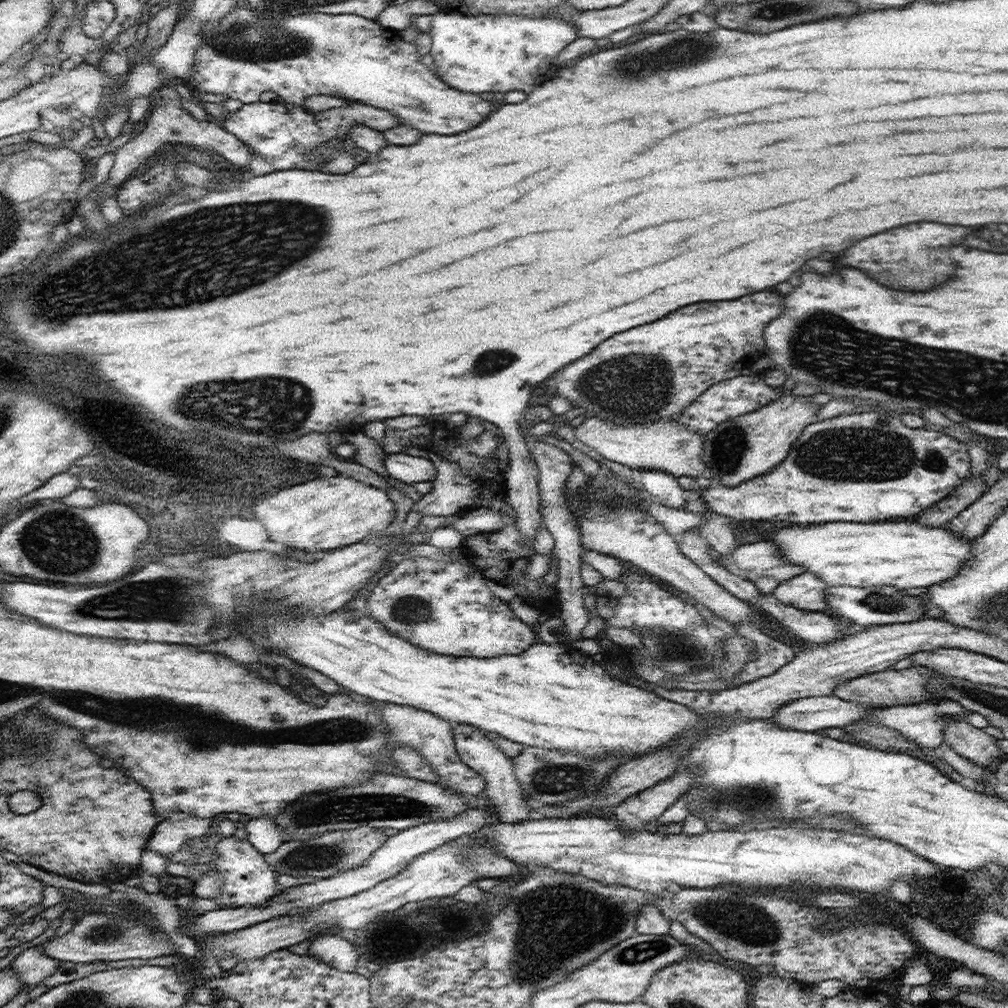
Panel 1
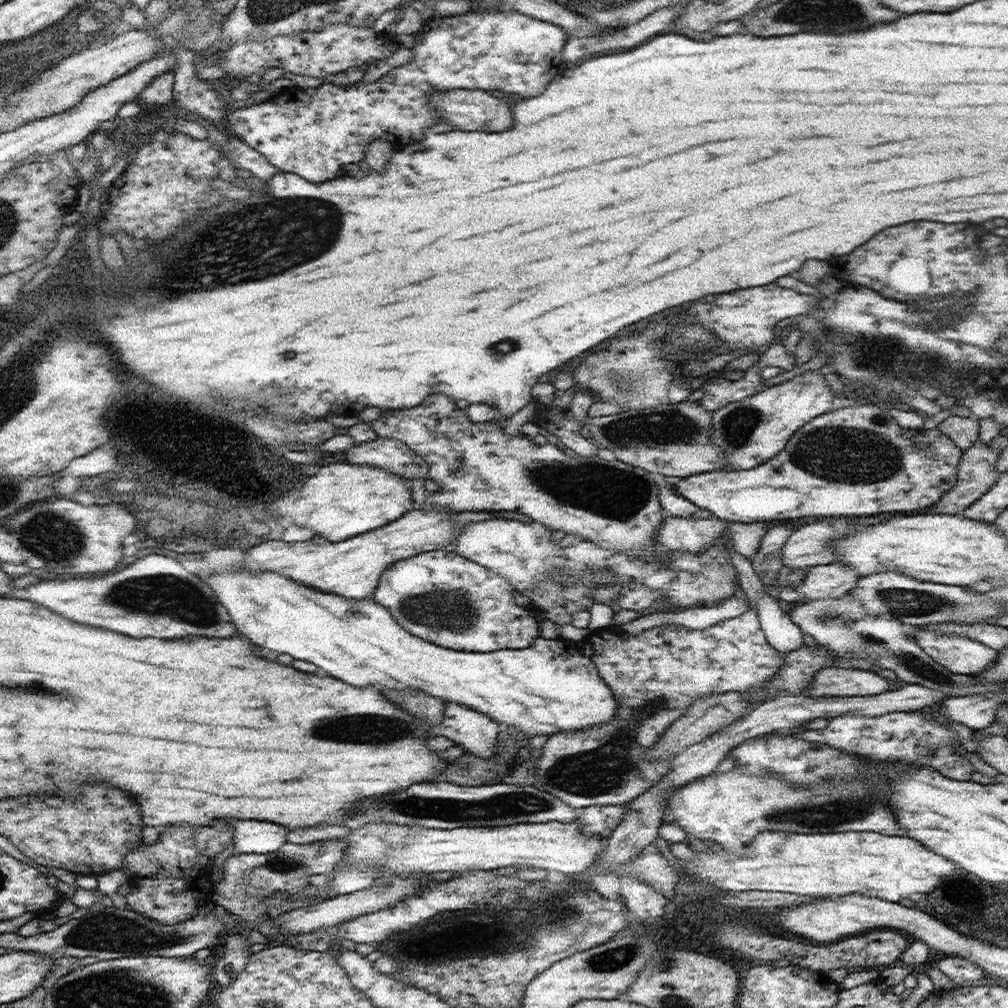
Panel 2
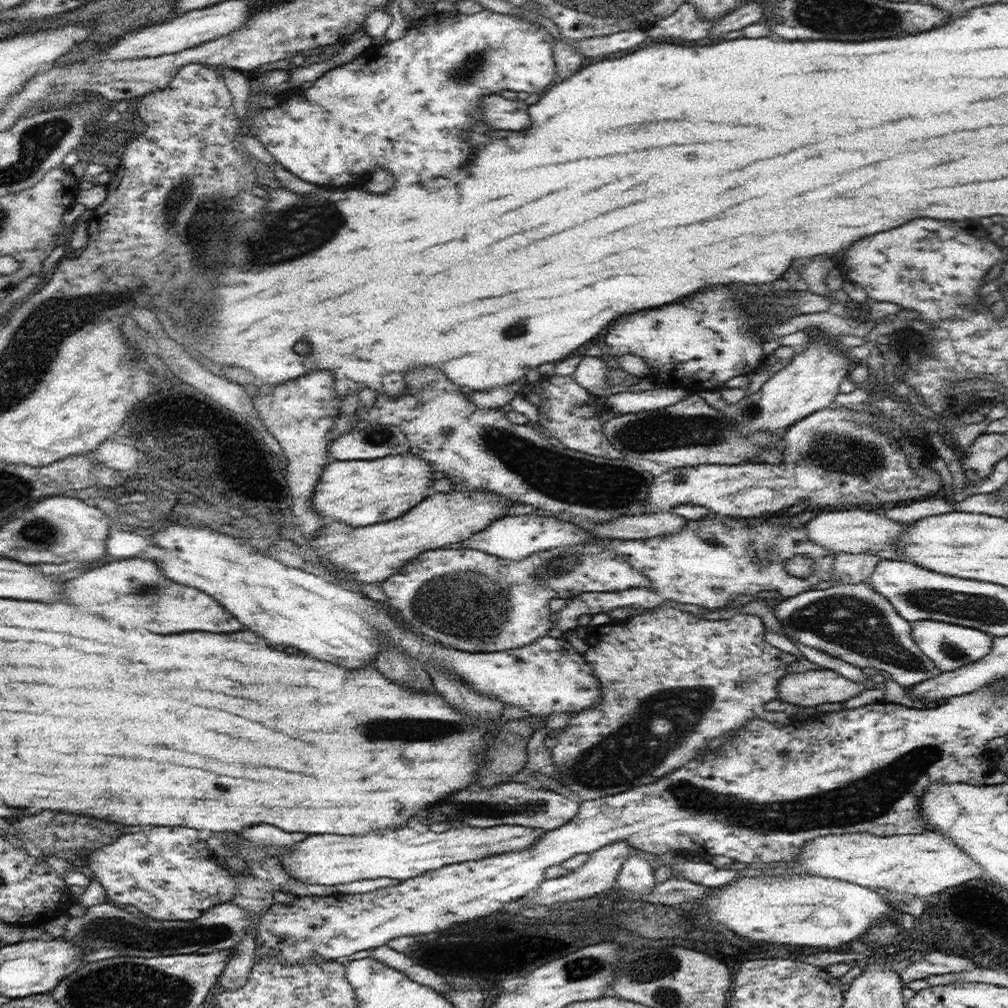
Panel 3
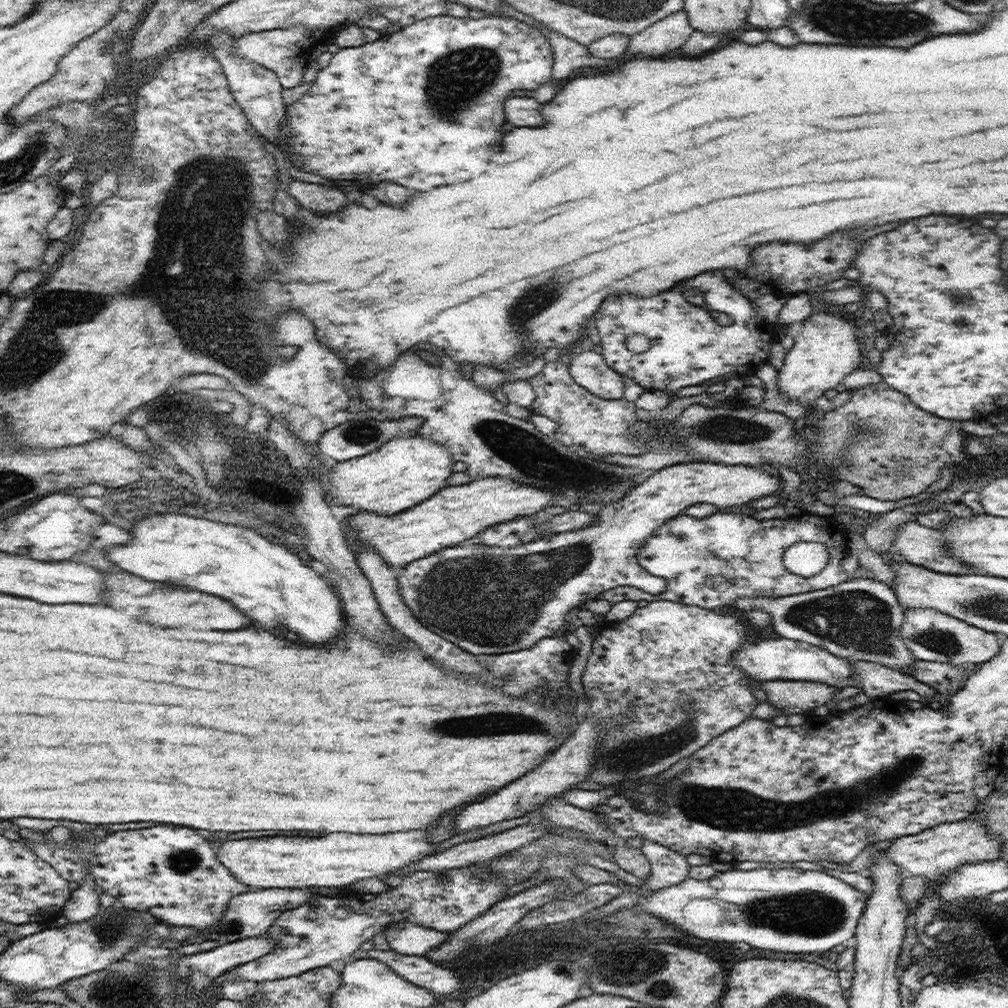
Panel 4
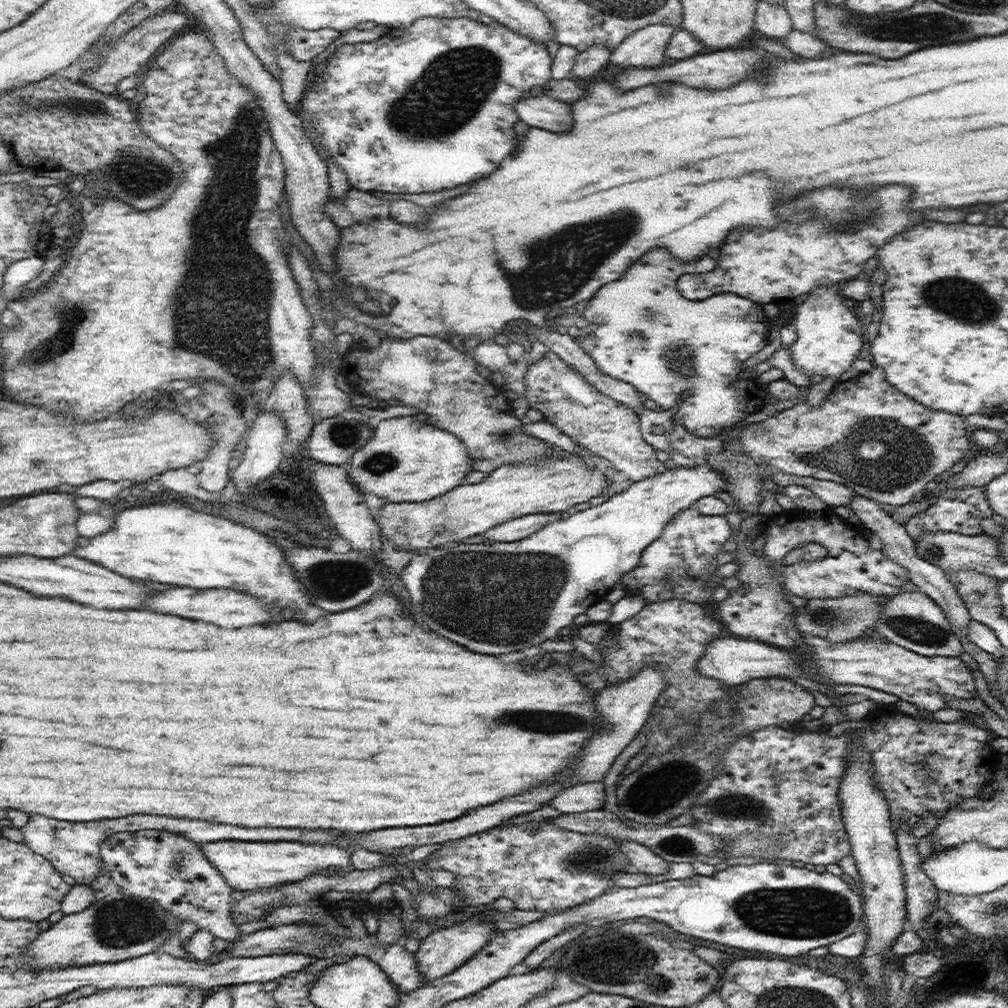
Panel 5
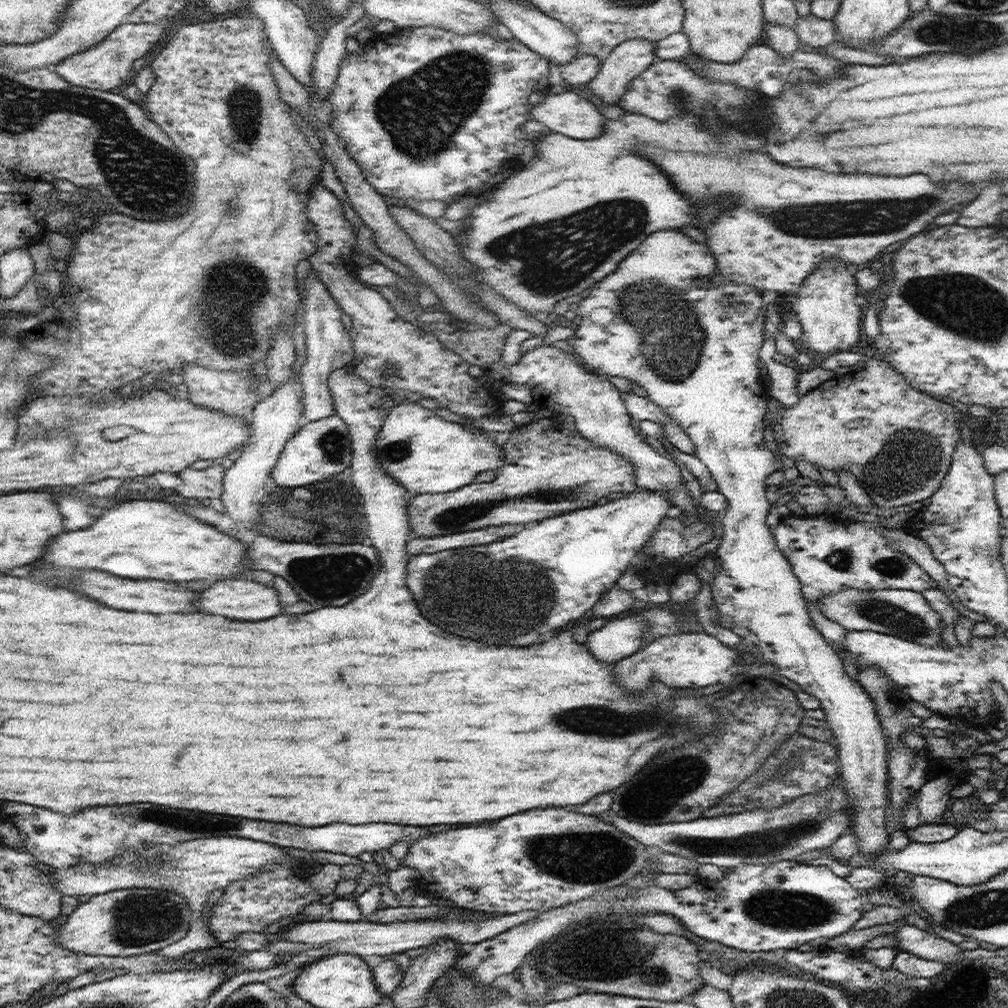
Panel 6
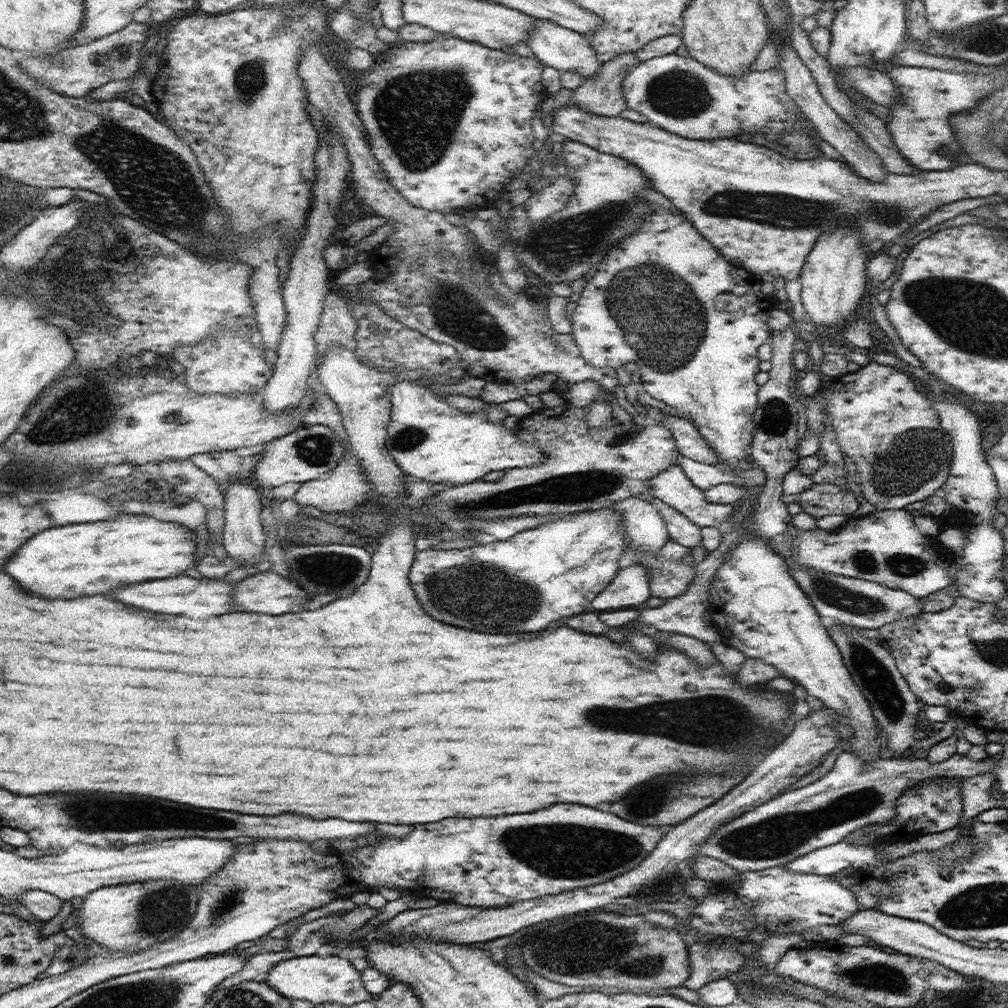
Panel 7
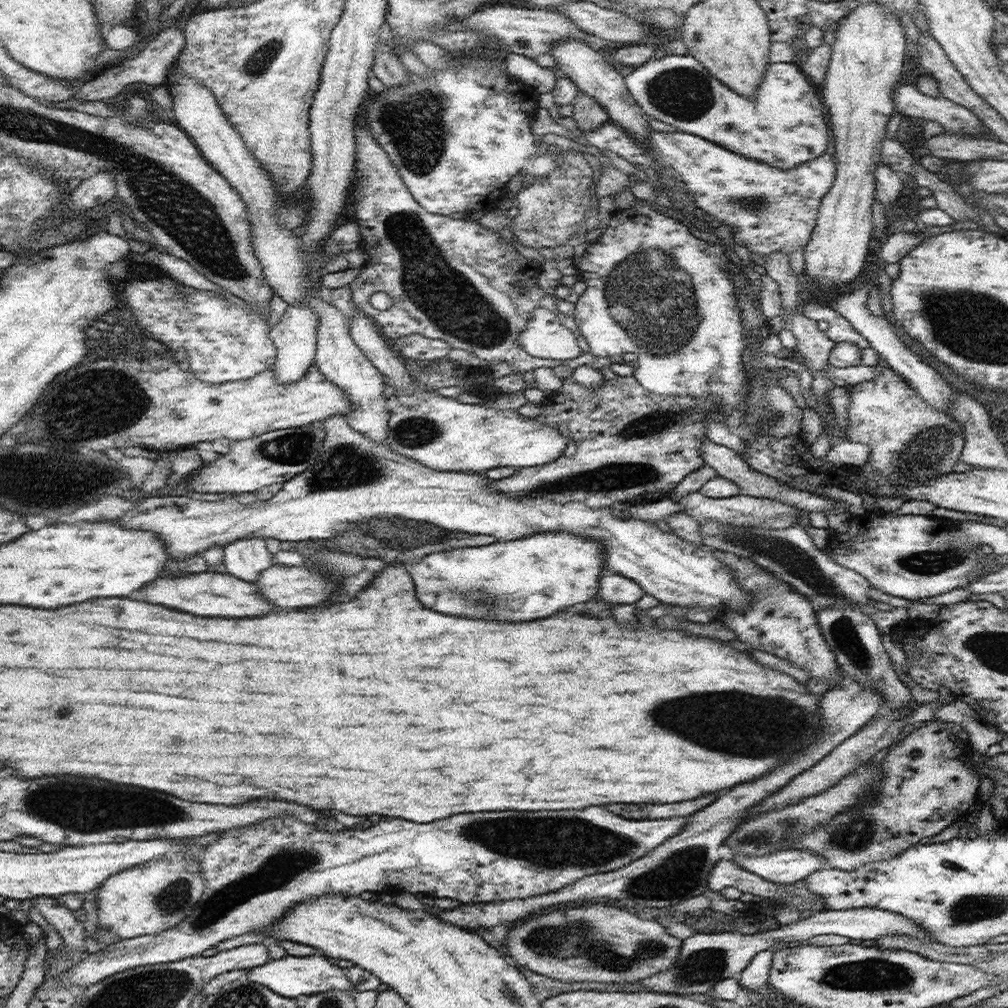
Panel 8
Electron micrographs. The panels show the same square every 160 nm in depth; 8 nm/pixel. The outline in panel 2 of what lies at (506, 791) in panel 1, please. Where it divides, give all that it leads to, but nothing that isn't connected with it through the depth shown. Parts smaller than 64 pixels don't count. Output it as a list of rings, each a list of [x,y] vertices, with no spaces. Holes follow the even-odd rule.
[[[450,704],[446,706],[446,716],[442,720],[442,724],[436,726],[436,730],[430,730],[432,736],[446,736],[450,740],[460,744],[464,747],[465,752],[470,752],[474,756],[479,756],[484,760],[493,758],[497,752],[499,752],[499,746],[497,741],[498,736],[498,724],[494,720],[490,720],[490,716],[482,716],[466,706],[460,706],[460,704]]]

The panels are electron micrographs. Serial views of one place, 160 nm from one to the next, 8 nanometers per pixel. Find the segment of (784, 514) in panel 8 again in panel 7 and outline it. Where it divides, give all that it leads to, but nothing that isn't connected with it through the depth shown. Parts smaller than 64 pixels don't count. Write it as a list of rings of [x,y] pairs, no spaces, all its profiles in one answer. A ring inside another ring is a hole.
[[[678,463],[672,464],[672,466],[660,472],[659,475],[650,479],[649,491],[651,496],[659,498],[662,502],[672,506],[672,508],[676,508],[680,514],[684,514],[686,518],[690,519],[690,522],[693,522],[700,528],[704,526],[724,528],[727,526],[729,518],[735,509],[734,503],[714,504],[706,500],[704,491],[701,491],[697,486],[692,484],[692,481],[686,476],[684,469]]]

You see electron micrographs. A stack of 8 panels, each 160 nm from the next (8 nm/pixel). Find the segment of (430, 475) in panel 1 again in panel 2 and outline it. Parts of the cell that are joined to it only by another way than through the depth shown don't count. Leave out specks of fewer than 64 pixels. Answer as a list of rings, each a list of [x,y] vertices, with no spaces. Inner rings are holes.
[[[379,435],[377,438],[377,443],[371,440],[371,442],[354,444],[352,448],[346,450],[346,462],[385,468],[409,480],[428,476],[428,463],[407,444],[401,440]]]

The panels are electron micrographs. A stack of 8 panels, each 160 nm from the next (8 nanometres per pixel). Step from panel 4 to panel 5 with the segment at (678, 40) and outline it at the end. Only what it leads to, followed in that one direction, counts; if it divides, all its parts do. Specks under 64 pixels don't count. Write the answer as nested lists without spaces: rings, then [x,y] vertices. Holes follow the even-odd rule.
[[[666,23],[651,24],[629,34],[610,55],[610,68],[658,68],[673,34],[680,28]]]

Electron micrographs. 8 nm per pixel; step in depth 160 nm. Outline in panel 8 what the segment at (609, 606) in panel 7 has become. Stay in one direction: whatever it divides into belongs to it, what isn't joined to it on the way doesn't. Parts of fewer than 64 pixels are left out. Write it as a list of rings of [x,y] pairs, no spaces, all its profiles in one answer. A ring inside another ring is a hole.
[[[610,573],[599,580],[600,598],[610,604],[635,604],[644,596],[644,590],[634,580]]]

